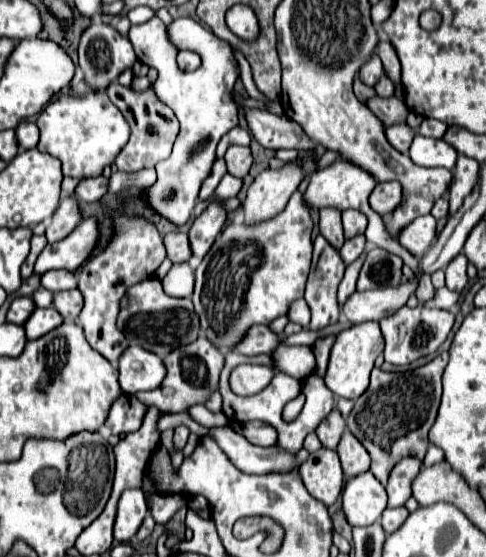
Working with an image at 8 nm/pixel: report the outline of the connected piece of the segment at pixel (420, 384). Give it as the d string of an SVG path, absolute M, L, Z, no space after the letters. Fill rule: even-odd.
M442 352L432 362L408 370L408 372L384 372L380 368L372 370L372 380L368 390L356 400L354 410L348 416L350 432L362 442L362 446L372 456L370 472L386 484L388 472L404 456L424 458L428 448L428 430L436 420L436 412L442 396L442 372L448 364L448 352Z

